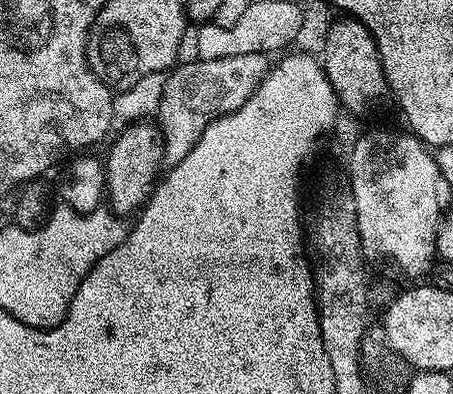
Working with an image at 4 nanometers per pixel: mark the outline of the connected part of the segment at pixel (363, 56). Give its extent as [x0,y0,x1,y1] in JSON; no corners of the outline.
[325,18,386,112]

